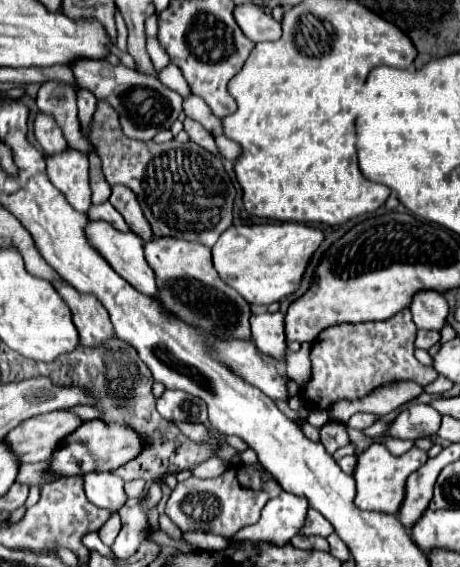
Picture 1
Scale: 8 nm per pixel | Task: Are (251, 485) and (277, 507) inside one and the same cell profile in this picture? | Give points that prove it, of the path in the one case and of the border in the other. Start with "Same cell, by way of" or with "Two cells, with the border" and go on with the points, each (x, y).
Two cells, with the border (233, 539), (240, 530), (258, 522), (262, 508), (283, 491)

